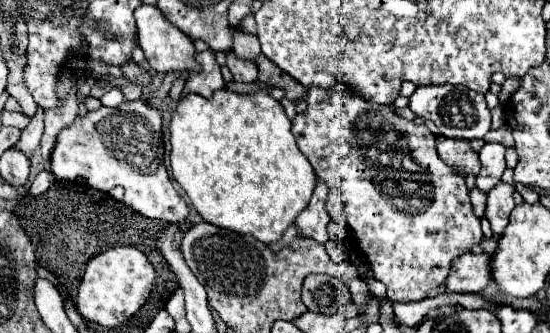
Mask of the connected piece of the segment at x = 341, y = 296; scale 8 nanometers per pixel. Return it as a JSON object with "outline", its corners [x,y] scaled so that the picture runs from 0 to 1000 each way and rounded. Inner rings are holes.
{"outline":[[[562,826],[551,844],[551,910],[562,934],[584,946],[620,940],[638,910],[635,862],[598,826]]]}

